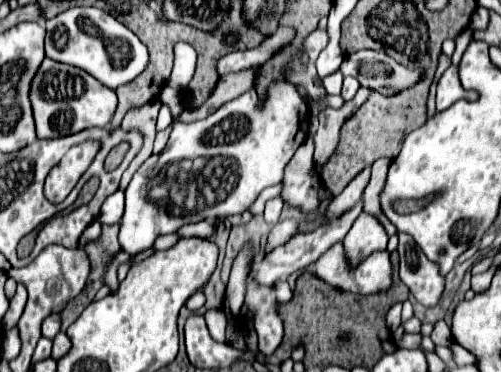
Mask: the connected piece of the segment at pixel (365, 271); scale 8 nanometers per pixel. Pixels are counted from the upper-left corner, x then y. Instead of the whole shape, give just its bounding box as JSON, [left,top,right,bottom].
[316,242,392,294]

